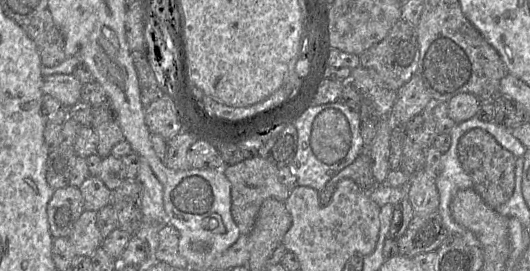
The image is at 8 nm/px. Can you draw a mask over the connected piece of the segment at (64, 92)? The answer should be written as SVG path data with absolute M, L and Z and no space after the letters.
M53 74L44 77L42 90L45 96L55 98L70 108L81 101L82 86L73 74Z

